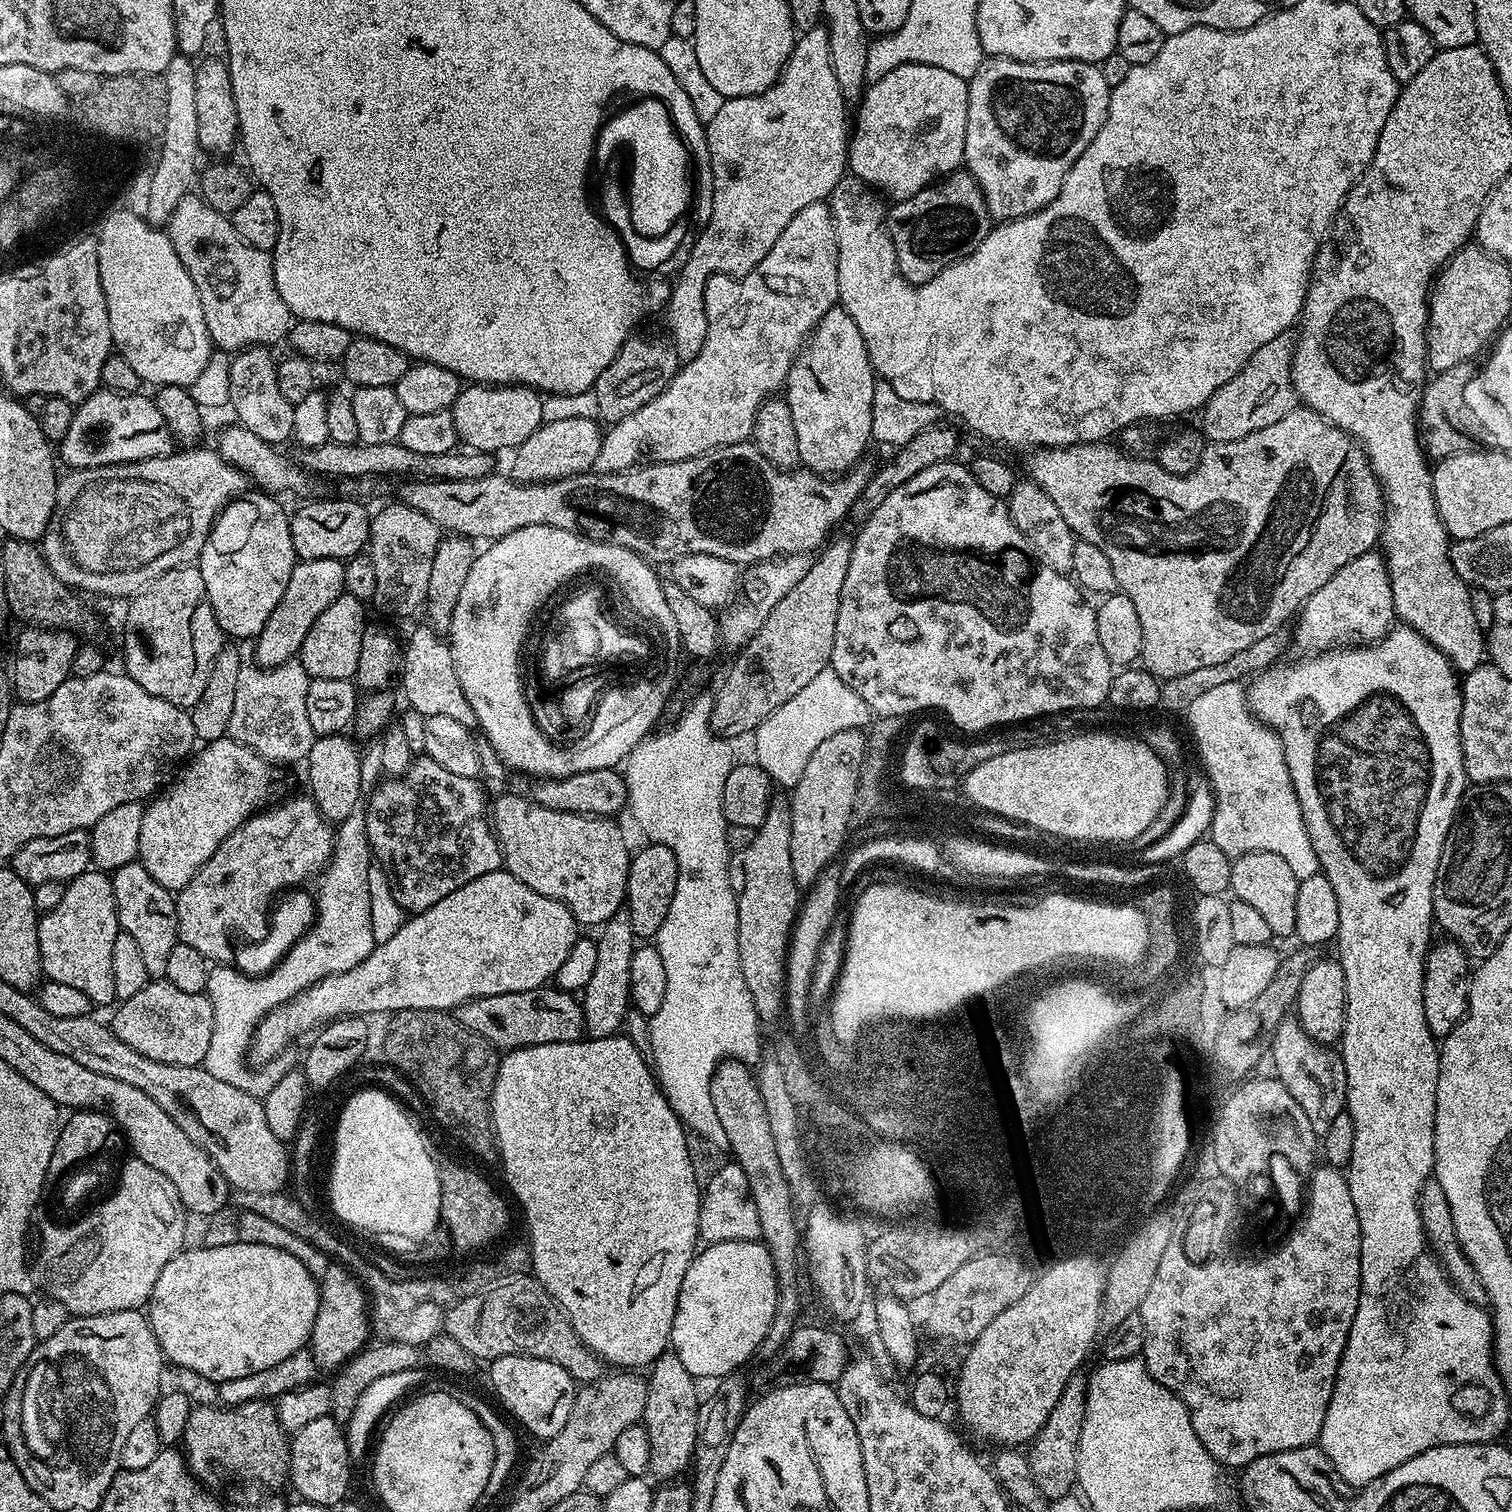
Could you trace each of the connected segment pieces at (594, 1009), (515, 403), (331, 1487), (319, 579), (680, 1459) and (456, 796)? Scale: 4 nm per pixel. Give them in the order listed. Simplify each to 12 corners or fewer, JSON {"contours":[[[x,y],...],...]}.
{"contours":[[[627,911],[596,940],[582,990],[585,1031],[613,1036],[631,1007],[636,937]],[[467,385],[451,406],[461,445],[499,454],[545,423],[524,385]],[[332,1415],[290,1440],[288,1480],[325,1510],[349,1499],[354,1463]],[[300,560],[254,638],[255,663],[297,659],[344,591],[345,561]],[[671,1350],[650,1366],[648,1472],[689,1471],[702,1400]],[[384,778],[368,845],[408,914],[505,867],[481,781]]]}

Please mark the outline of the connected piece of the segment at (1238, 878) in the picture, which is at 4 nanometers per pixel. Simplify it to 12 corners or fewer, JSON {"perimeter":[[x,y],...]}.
{"perimeter":[[1273,852],[1231,861],[1237,901],[1266,918],[1293,931],[1300,881]]}

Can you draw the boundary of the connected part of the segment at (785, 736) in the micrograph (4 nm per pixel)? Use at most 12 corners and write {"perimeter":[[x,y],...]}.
{"perimeter":[[831,666],[754,733],[755,761],[792,789],[814,751],[872,711]]}

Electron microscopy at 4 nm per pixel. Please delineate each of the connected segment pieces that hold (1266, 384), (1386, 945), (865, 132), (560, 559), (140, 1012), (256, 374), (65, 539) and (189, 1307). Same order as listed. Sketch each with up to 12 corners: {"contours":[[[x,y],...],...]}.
{"contours":[[[1294,340],[1266,342],[1204,403],[1213,444],[1294,411]],[[1422,634],[1265,670],[1336,895],[1360,1297],[1318,1447],[1490,1444],[1492,1317],[1428,1247],[1422,1006],[1469,783]],[[873,80],[848,168],[895,202],[964,162],[968,81]],[[545,524],[491,541],[452,615],[458,682],[505,769],[547,778],[516,684],[532,604],[612,564],[648,612],[653,565]],[[156,978],[119,1001],[130,1050],[203,1065],[214,1034],[205,993]],[[267,347],[231,357],[231,410],[239,427],[289,443],[294,405],[278,390]],[[205,446],[68,470],[42,541],[106,570],[200,552],[249,477]],[[278,1246],[181,1250],[148,1324],[218,1386],[309,1343],[320,1286]]]}

